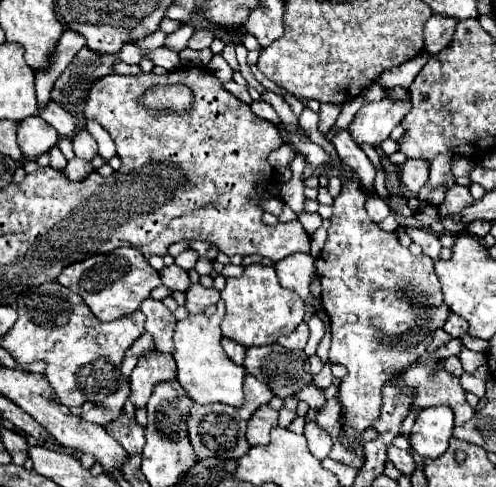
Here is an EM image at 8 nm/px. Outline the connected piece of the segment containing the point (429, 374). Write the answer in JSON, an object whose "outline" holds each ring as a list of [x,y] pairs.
{"outline":[[[437,363],[413,365],[395,383],[399,387],[411,389],[415,395],[413,405],[423,409],[425,405],[449,405],[455,413],[455,425],[463,425],[473,417],[473,409],[465,399],[465,391],[459,377],[449,375],[445,369],[435,371]]]}

